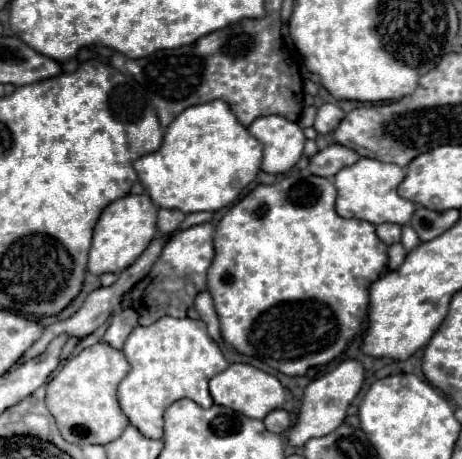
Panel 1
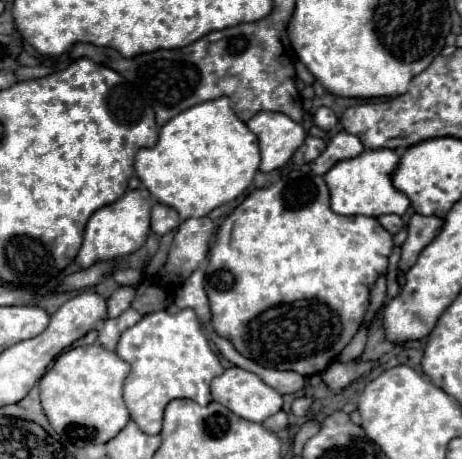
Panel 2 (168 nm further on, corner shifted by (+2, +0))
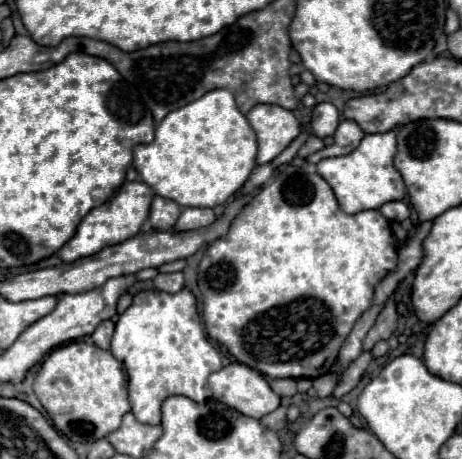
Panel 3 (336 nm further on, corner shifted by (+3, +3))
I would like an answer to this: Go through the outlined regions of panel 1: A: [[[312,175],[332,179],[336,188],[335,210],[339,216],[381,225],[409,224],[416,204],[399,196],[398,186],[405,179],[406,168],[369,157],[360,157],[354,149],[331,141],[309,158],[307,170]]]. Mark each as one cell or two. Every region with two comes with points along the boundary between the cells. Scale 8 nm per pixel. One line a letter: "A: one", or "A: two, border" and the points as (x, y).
A: two, border (360, 157), (351, 164), (343, 166), (332, 179)

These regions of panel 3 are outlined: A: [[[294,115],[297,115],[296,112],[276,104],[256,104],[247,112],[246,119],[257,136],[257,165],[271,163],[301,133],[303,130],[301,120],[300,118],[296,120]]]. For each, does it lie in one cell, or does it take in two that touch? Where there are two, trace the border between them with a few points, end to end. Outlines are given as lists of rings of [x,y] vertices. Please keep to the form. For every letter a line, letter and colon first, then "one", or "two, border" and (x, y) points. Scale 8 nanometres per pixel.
A: one

